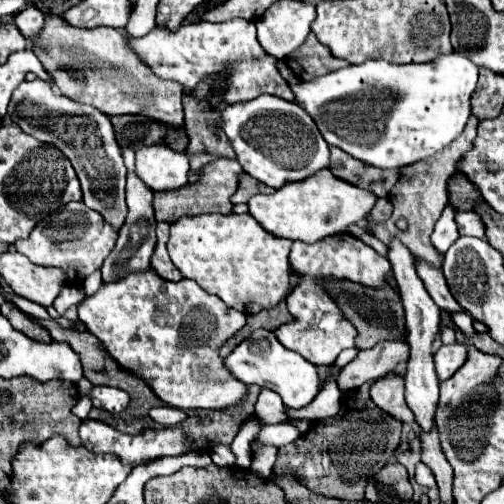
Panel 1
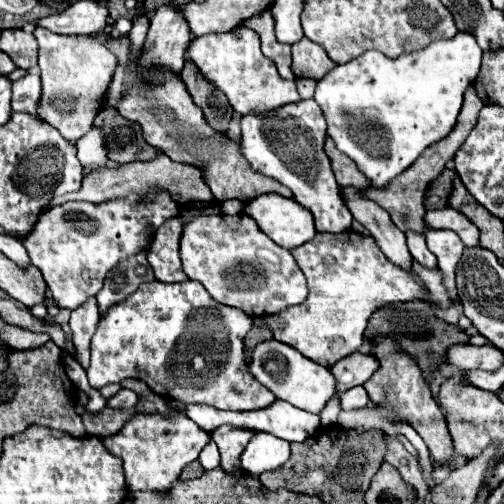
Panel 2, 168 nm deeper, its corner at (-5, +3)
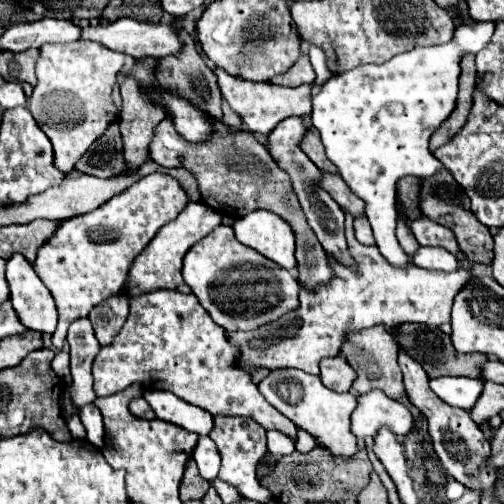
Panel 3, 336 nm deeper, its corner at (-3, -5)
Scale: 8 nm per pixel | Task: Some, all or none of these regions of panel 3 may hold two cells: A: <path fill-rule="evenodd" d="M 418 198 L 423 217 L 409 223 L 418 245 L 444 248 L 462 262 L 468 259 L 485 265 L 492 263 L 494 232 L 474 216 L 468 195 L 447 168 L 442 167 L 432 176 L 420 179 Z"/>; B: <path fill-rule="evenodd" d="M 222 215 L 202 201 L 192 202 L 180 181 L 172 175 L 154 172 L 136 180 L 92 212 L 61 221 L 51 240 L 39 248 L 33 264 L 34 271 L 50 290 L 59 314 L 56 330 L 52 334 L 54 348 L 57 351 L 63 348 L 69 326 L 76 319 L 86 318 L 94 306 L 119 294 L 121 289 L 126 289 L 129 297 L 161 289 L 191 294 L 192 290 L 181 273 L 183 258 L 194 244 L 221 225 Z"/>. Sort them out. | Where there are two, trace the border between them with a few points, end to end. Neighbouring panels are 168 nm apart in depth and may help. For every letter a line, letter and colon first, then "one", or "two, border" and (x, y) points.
A: two, border (423, 217), (425, 216), (447, 227), (454, 236), (457, 248), (467, 258)
B: two, border (191, 201), (156, 233), (133, 260), (123, 281), (123, 288)

